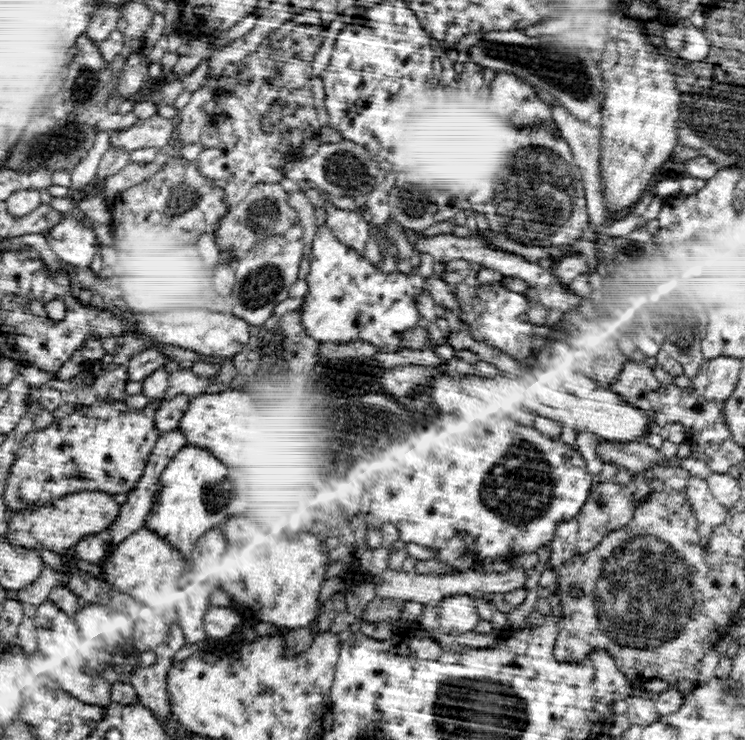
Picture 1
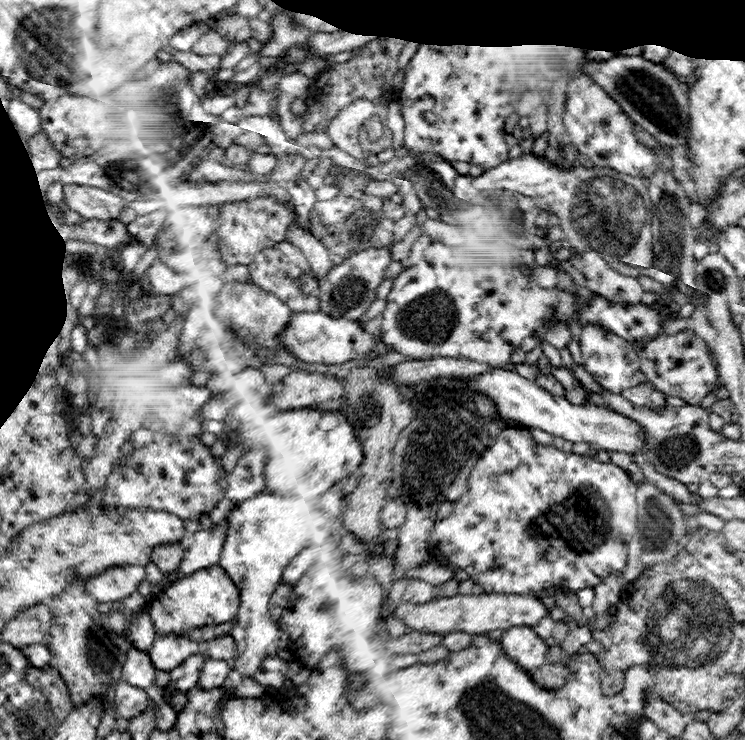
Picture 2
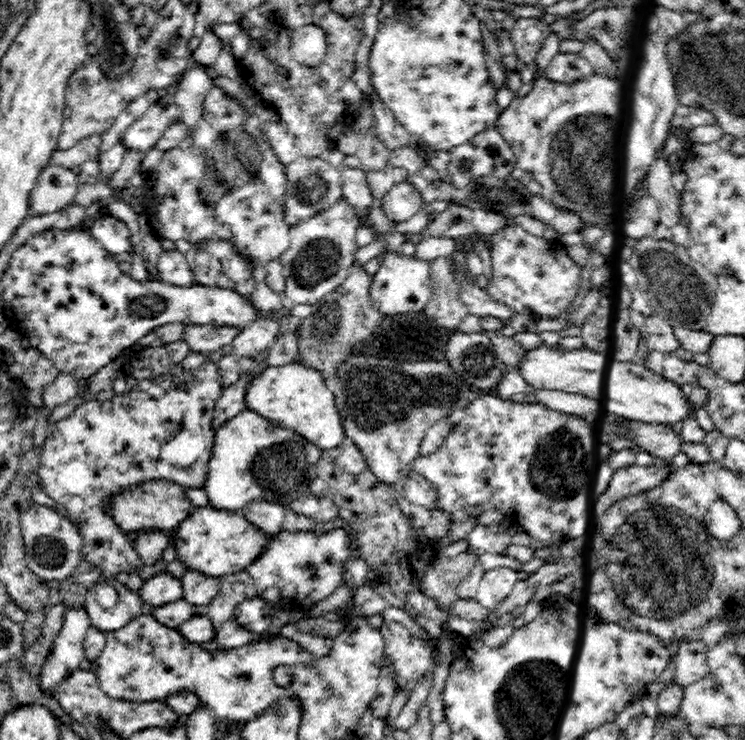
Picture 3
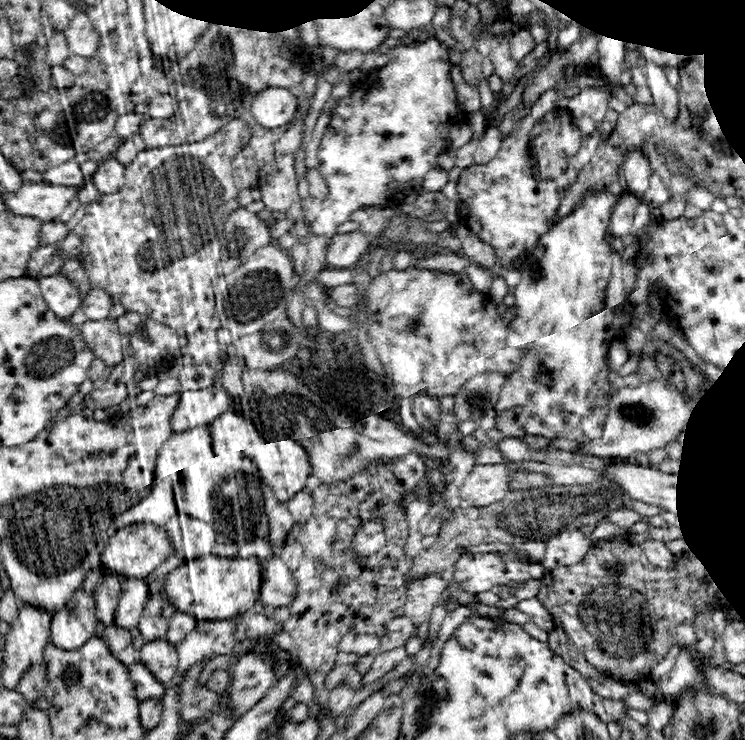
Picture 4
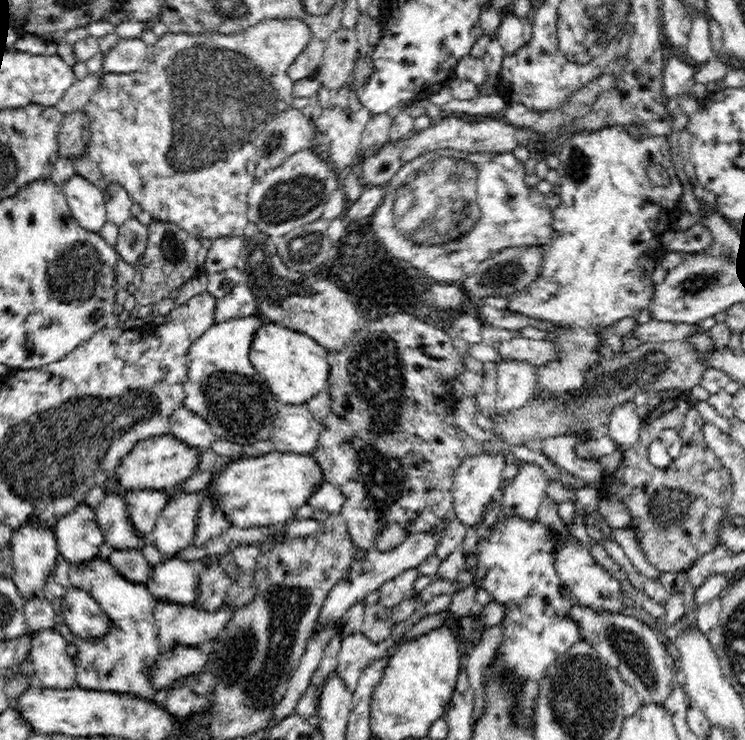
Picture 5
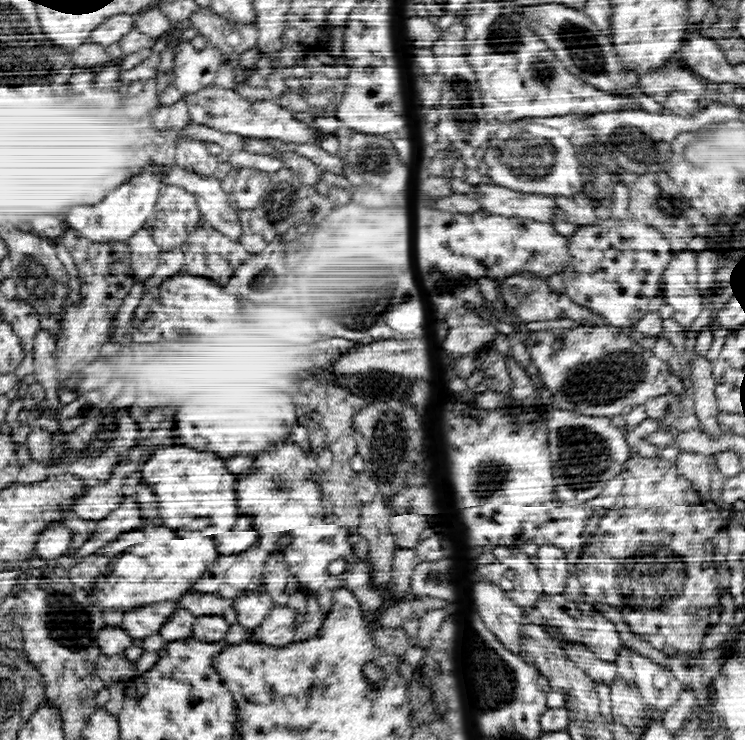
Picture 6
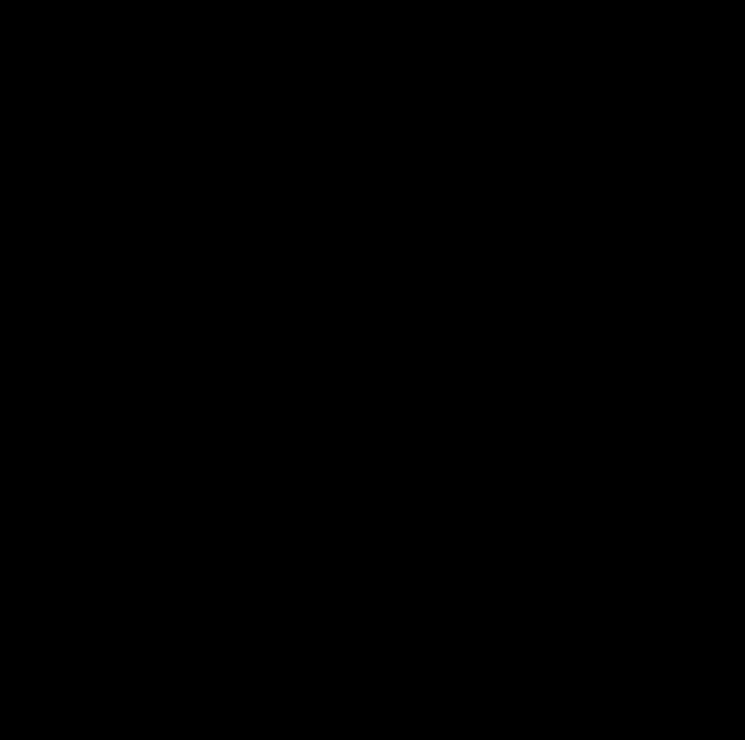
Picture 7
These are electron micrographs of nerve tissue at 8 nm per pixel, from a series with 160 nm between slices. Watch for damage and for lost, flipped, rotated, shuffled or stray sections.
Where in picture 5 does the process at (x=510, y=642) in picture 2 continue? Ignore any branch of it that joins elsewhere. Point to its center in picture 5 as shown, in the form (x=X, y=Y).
(x=480, y=477)

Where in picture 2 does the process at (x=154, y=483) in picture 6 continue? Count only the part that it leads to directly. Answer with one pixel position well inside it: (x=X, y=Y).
(x=263, y=538)

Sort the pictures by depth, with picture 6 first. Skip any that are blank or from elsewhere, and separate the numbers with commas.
6, 2, 1, 3, 4, 5

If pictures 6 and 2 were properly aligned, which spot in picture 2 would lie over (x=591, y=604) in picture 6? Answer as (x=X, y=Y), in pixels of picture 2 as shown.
(x=623, y=656)

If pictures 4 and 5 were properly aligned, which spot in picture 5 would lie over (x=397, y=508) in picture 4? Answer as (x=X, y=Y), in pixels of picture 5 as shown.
(x=425, y=400)

